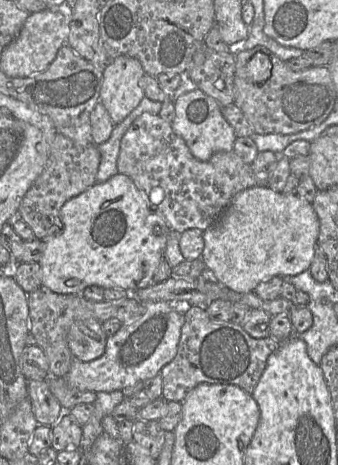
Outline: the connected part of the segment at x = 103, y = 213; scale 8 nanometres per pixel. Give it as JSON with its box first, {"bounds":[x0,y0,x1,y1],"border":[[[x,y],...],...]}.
{"bounds":[39,173,171,295],"border":[[[117,173],[103,183],[93,186],[66,201],[60,210],[61,229],[43,239],[45,250],[39,264],[43,277],[42,287],[57,294],[82,295],[89,286],[122,288],[130,292],[154,283],[155,272],[164,258],[164,250],[171,229],[153,211],[134,182]]]}

